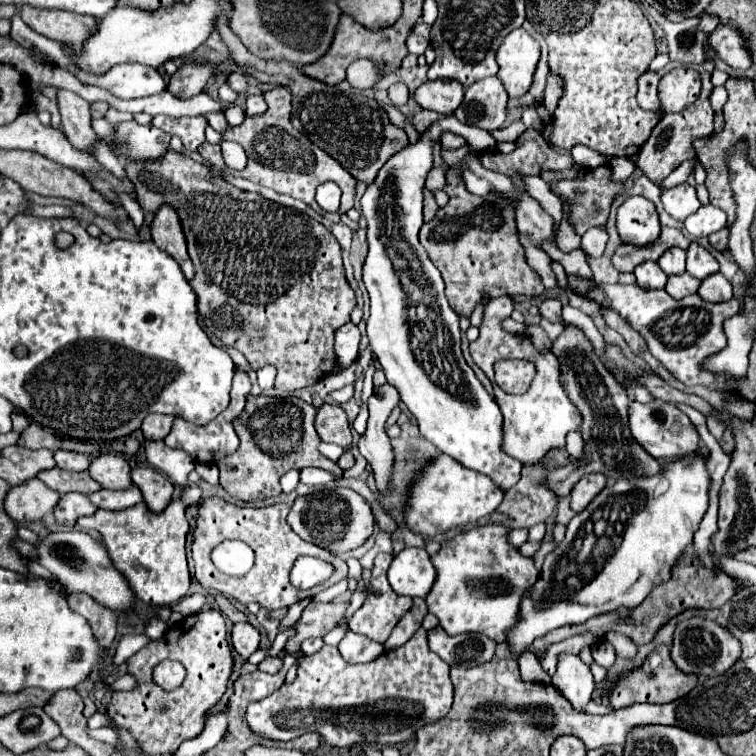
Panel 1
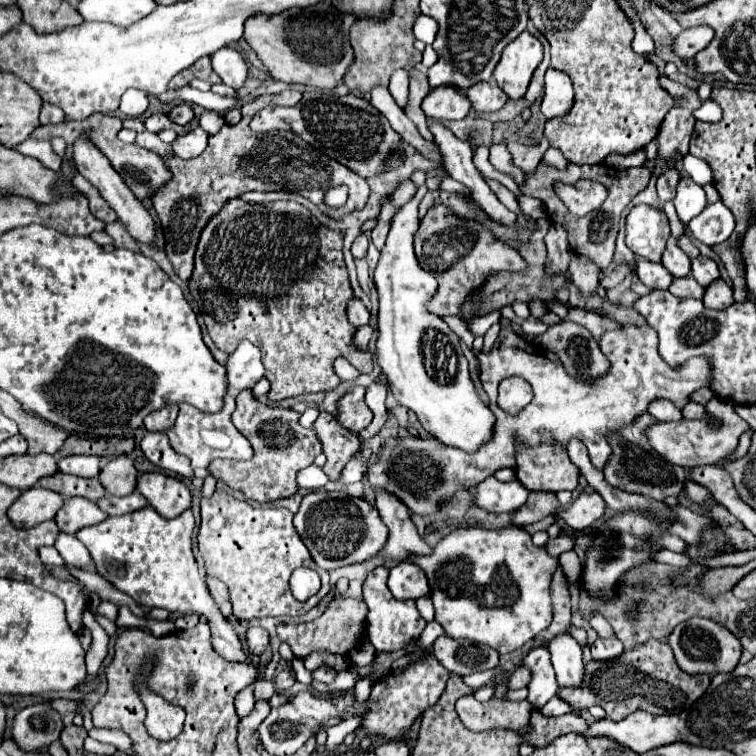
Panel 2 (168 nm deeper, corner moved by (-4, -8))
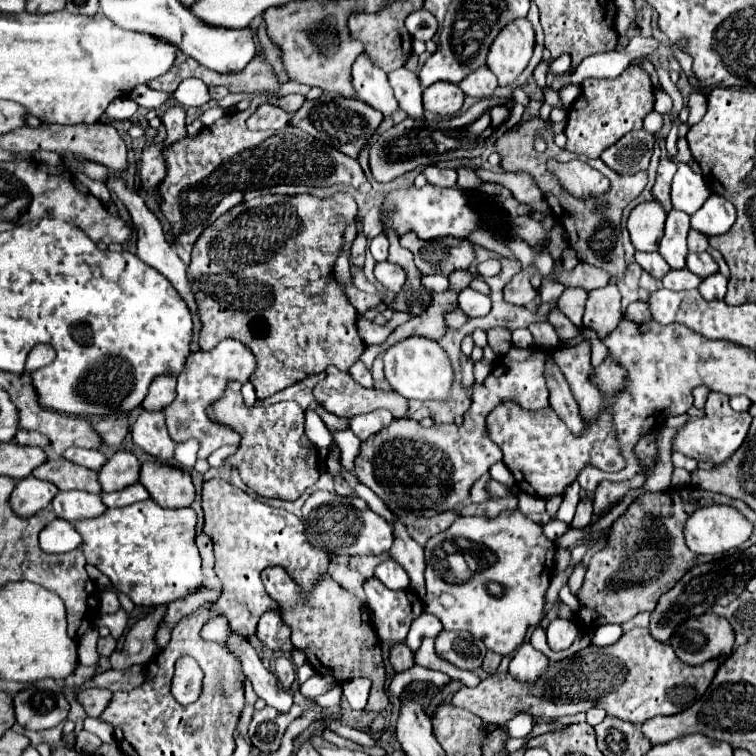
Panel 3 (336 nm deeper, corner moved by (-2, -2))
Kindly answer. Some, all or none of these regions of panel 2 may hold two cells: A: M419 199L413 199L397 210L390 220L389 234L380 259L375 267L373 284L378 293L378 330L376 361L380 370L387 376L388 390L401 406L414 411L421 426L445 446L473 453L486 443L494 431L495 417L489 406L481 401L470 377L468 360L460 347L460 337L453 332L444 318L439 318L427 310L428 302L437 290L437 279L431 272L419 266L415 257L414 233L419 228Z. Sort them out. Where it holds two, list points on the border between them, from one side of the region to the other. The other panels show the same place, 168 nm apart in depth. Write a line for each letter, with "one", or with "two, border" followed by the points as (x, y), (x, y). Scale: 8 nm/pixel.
A: one

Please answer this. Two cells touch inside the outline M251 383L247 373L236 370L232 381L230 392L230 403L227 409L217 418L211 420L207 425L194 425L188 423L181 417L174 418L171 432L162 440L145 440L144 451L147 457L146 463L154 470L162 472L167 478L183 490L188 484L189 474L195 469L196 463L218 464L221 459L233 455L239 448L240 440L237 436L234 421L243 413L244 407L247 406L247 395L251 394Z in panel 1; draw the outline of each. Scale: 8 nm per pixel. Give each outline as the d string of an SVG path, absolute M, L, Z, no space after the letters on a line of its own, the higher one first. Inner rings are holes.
M236 370L232 381L230 392L230 403L227 409L217 418L211 420L207 425L194 425L188 423L186 419L181 417L174 418L171 432L167 434L165 439L162 439L167 447L186 451L195 463L218 464L221 459L226 459L227 456L233 455L239 448L240 440L237 436L234 421L243 413L244 407L247 406L247 395L251 394L251 383L247 373Z
M145 440L146 463L154 470L162 472L183 490L188 484L189 474L195 469L195 461L186 451L167 447L163 440Z

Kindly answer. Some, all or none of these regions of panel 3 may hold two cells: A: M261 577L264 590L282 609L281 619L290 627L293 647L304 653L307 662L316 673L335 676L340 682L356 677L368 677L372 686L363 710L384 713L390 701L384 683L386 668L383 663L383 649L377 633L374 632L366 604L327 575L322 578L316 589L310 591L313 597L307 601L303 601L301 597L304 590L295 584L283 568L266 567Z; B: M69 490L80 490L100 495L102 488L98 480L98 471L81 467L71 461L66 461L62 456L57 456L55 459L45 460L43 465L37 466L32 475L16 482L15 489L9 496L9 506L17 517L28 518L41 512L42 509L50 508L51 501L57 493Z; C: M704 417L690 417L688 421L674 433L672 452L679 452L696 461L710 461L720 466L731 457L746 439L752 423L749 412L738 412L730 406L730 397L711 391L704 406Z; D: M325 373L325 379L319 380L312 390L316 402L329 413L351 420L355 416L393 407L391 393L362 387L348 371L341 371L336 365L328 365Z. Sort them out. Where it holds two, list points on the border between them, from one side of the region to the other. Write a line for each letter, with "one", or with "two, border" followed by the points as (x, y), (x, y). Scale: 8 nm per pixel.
A: one
B: two, border (32, 474), (42, 480), (52, 482), (60, 490)
C: one
D: one

